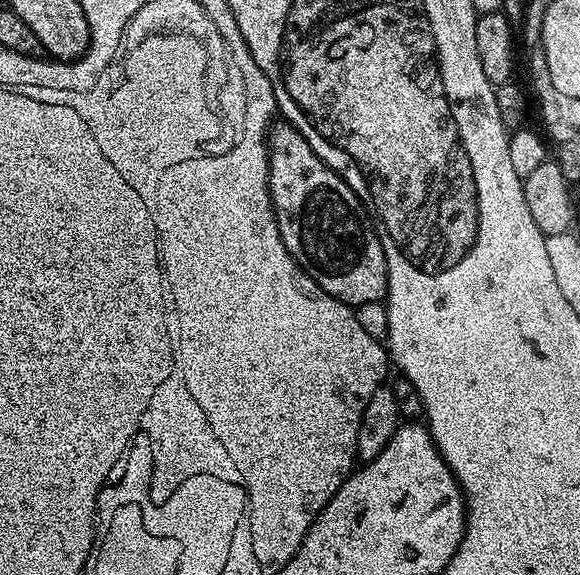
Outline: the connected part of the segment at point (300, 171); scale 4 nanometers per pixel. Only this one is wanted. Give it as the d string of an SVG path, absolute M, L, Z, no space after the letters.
M278 122L269 129L268 151L270 201L288 254L337 300L351 306L382 300L386 295L384 250L373 223L362 221L364 205L357 194L288 123Z

